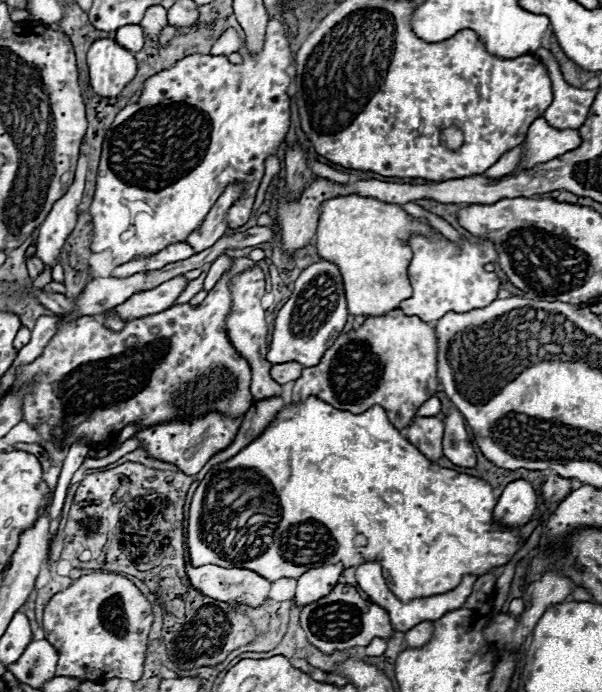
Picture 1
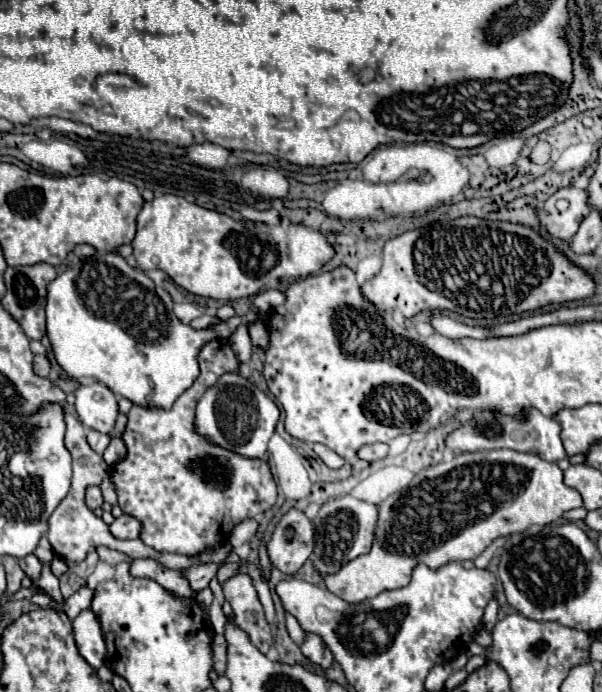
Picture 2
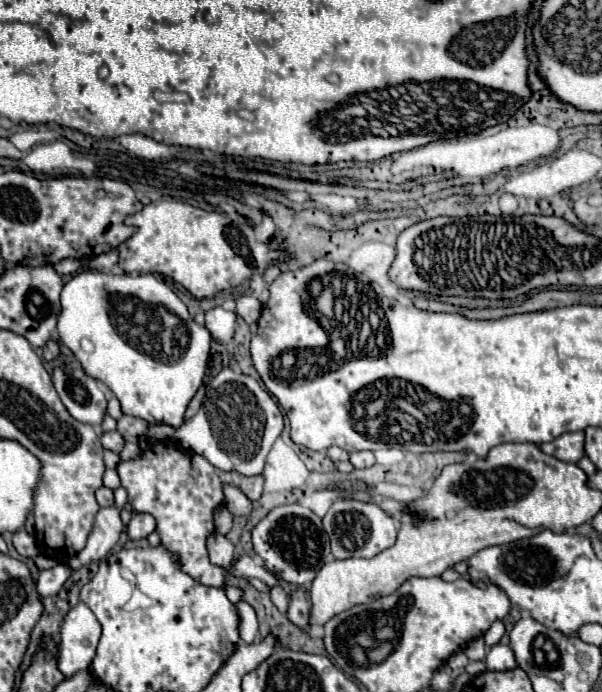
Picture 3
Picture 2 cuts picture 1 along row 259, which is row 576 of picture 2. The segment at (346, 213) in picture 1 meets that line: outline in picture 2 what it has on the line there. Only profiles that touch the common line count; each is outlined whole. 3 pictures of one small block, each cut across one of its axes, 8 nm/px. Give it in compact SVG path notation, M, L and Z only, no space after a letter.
M490 450L490 452L464 452L450 462L440 462L414 476L410 488L402 494L388 496L380 506L380 520L376 528L376 540L368 554L346 562L336 574L326 574L322 580L332 594L338 594L348 604L358 604L366 598L378 596L384 590L396 590L408 586L412 570L418 564L426 564L432 570L446 566L448 562L474 560L484 548L488 548L500 536L512 536L538 524L546 526L562 518L572 508L582 508L582 496L574 488L564 484L564 472L554 462L546 462L536 454L516 450Z

